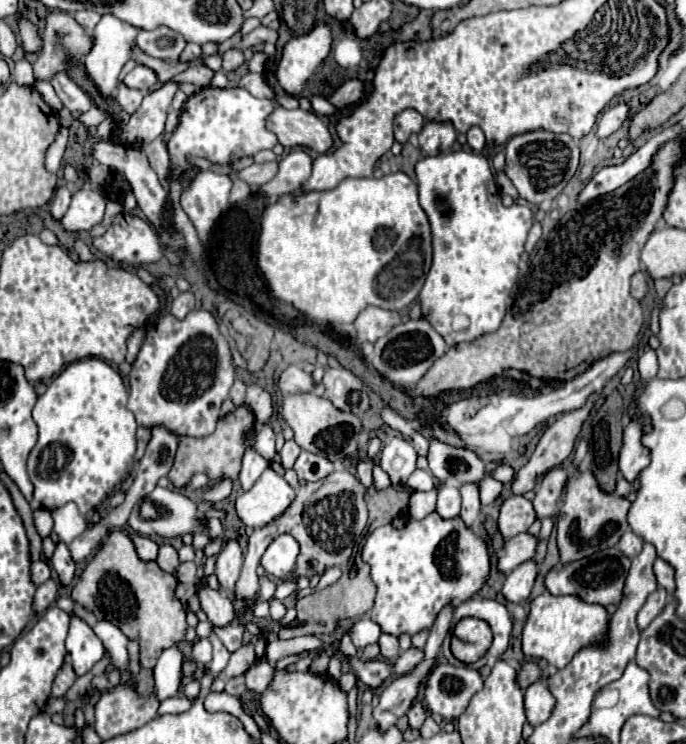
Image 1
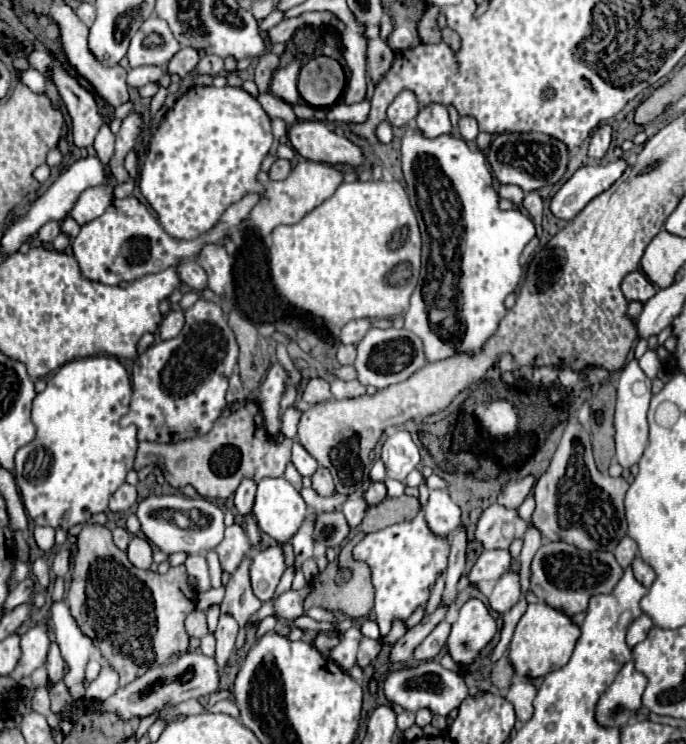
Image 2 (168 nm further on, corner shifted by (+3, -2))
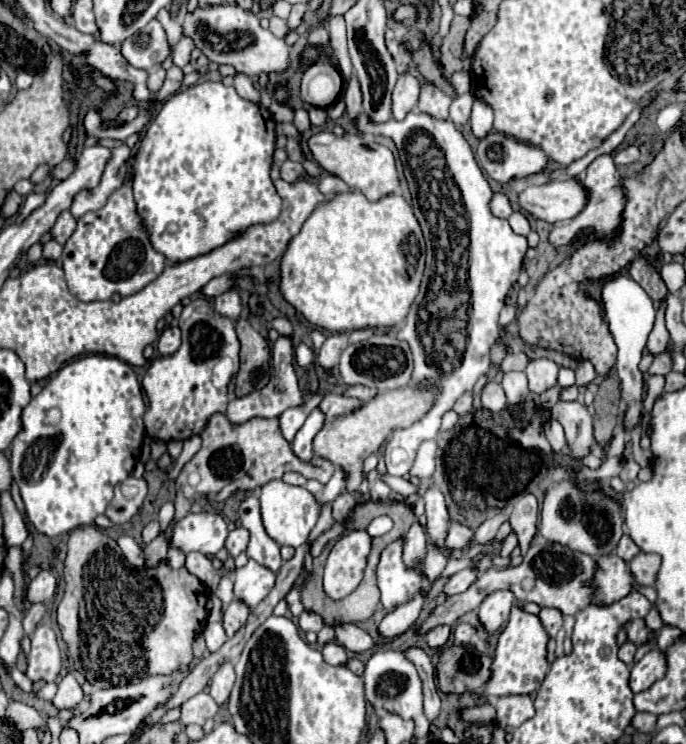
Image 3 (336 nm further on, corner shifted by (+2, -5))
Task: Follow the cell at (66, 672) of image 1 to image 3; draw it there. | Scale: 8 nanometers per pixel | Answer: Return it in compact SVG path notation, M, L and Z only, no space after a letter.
M39 624L31 636L31 654L25 674L33 684L43 684L53 682L59 670L61 670L61 652L57 632L47 624Z

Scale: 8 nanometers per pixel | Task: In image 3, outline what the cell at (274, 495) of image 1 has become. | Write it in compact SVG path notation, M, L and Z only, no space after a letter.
M271 480L259 490L259 502L261 502L261 516L263 516L263 526L267 534L279 544L279 546L301 546L311 530L315 528L321 512L321 504L317 498L301 486L289 486L283 480Z

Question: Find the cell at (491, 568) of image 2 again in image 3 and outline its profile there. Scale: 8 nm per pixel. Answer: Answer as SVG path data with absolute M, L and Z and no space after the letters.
M465 568L461 572L457 572L455 576L451 576L445 586L443 586L443 594L445 596L453 596L453 594L459 594L459 592L465 592L473 582L475 582L475 576L479 576L473 568Z

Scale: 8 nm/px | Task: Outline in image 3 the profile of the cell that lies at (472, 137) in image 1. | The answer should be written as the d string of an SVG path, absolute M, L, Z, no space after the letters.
M463 94L463 96L457 96L449 108L449 118L461 126L461 124L467 124L469 122L469 114L471 114L471 106L473 106L473 100L475 96L473 94Z

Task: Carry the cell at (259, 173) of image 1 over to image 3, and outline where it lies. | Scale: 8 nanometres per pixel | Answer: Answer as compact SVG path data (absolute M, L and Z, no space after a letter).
M287 160L287 162L281 164L281 178L283 178L285 182L297 182L303 174L305 174L305 170L303 170L301 162L291 162L291 160Z

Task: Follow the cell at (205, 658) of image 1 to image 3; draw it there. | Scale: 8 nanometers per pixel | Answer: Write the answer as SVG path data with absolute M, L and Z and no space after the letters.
M209 622L205 626L205 630L203 630L203 638L207 642L207 650L209 652L217 652L225 644L225 640L227 640L223 624L221 622Z

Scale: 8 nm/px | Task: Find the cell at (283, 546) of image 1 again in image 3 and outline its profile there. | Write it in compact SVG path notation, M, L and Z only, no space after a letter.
M249 560L243 568L235 570L233 594L249 608L255 608L267 596L273 584L275 584L275 574L267 572L267 568L263 568L255 560Z

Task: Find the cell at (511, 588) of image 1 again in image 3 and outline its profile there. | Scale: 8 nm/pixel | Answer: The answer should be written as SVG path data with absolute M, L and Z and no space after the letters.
M499 590L491 592L481 602L477 614L479 614L479 622L483 624L487 634L493 634L501 626L507 624L513 604L515 604L515 596L511 596L511 592L499 592Z

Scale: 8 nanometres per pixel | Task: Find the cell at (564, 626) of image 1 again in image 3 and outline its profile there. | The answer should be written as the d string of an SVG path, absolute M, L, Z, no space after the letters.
M513 608L509 624L505 626L505 630L497 640L495 658L491 664L491 676L483 686L481 696L489 698L489 696L507 696L507 694L533 694L535 690L539 690L539 684L543 682L543 676L547 674L547 668L549 668L549 662L545 660L547 642L549 642L549 636L539 616Z

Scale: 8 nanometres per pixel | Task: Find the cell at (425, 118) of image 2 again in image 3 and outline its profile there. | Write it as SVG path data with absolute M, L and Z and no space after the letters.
M423 78L417 108L421 112L427 112L429 116L439 116L441 120L445 120L445 118L449 118L449 106L451 106L451 98Z

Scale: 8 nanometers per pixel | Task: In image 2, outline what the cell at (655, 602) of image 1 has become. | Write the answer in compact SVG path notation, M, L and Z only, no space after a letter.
M642 613L638 619L632 621L632 625L630 625L630 629L628 629L628 635L626 635L626 643L628 643L630 647L634 647L638 641L644 641L644 639L646 639L646 633L650 631L650 627L652 627L650 615Z

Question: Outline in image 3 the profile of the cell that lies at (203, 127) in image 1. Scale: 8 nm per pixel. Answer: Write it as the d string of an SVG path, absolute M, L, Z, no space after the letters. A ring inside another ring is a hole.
M199 82L195 86L189 86L185 90L179 90L177 94L173 94L163 106L161 110L153 116L153 120L149 122L143 138L141 138L141 146L133 158L133 198L135 198L135 208L139 218L143 220L145 232L151 240L151 246L165 256L167 262L171 264L179 264L179 262L187 262L193 260L197 256L209 254L211 250L227 244L229 240L233 240L235 236L239 236L241 232L245 232L249 226L255 224L267 224L273 222L279 214L281 214L281 198L269 178L269 170L271 170L271 158L273 158L273 150L275 150L275 120L273 114L263 108L261 104L249 102L245 98L241 98L237 94L237 90L233 86L225 86L223 82ZM167 224L177 224L179 230L175 234L167 232Z

